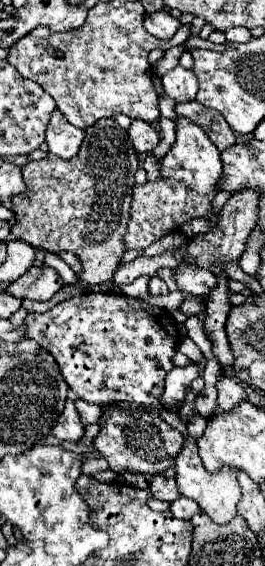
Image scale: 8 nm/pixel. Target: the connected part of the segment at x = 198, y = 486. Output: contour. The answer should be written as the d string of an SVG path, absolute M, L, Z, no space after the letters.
M195 415L188 423L187 429L189 437L185 439L183 443L183 449L177 453L177 459L175 459L175 469L177 469L177 489L183 497L187 499L193 499L203 513L209 515L209 519L213 523L219 523L219 525L225 525L229 523L235 515L237 515L237 503L241 499L241 489L239 489L239 481L237 481L237 475L235 471L229 471L227 467L223 467L221 471L217 473L209 473L203 463L201 463L201 457L197 453L197 443L192 436L201 436L207 425L207 419Z

